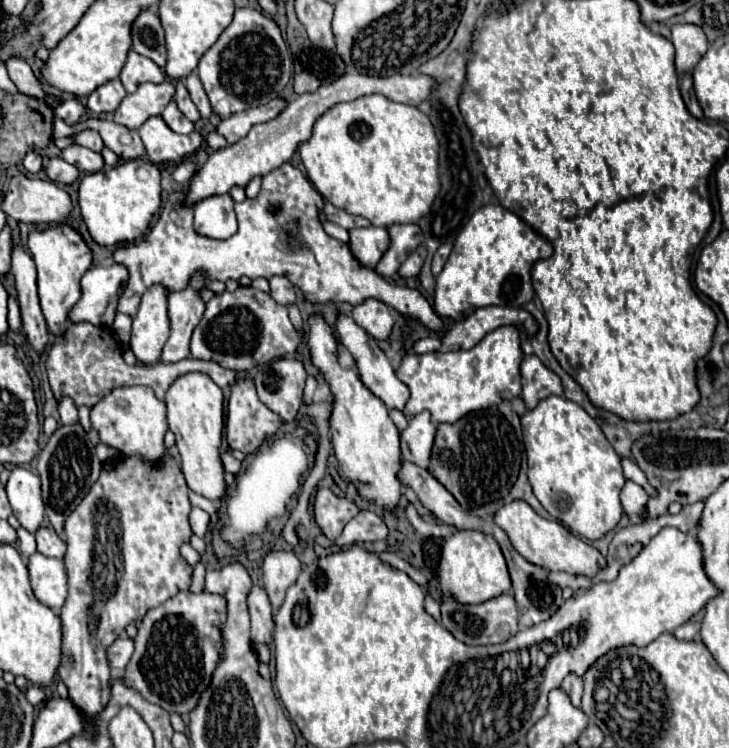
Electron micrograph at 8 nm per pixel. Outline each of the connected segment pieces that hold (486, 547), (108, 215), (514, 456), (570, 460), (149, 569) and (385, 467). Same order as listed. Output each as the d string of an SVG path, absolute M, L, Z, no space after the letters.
M457 531L451 535L441 551L439 585L445 595L453 595L459 603L467 605L477 605L503 593L511 593L505 557L493 535L485 535L481 531Z
M145 159L121 161L115 167L87 173L79 185L79 207L95 243L113 247L123 241L135 241L147 231L151 217L161 207L161 173L157 165Z
M483 409L465 415L457 423L437 427L429 473L447 487L465 511L485 503L499 501L517 481L521 463L521 445L511 423L497 409Z
M551 395L539 401L537 407L527 409L525 415L521 415L521 427L529 461L529 483L533 487L535 497L541 501L547 513L559 519L563 525L567 525L573 533L591 541L601 539L605 533L615 529L623 513L619 493L625 485L625 477L621 457L615 453L611 443L607 443L607 437L603 435L595 419L591 419L581 405L559 395Z
M123 455L113 469L101 469L99 479L65 521L65 567L69 577L69 597L61 609L63 623L63 659L59 679L69 689L69 699L91 721L111 697L111 671L105 649L129 623L139 623L143 615L171 599L179 591L189 591L193 567L181 557L179 547L189 543L193 531L189 525L189 487L179 463L171 455L159 461L147 461L141 455Z
M321 315L309 319L311 331L307 333L307 343L311 349L311 359L315 367L325 375L331 391L335 395L333 415L331 415L331 437L333 451L341 465L343 475L355 485L357 493L365 501L373 501L385 511L395 511L399 499L403 497L403 483L397 477L401 471L401 449L399 449L399 431L389 419L387 407L377 399L361 379L347 369L341 369L337 363L337 341L331 327L323 321Z

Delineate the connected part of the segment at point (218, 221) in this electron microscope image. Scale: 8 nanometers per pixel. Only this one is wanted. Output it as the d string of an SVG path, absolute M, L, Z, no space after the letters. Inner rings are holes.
M211 195L195 205L195 231L211 239L229 239L237 233L233 199L229 195Z

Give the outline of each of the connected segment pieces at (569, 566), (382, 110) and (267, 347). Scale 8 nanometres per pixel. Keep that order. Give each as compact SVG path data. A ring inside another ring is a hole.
M515 499L507 505L501 505L495 513L493 513L493 521L509 535L511 545L531 563L547 569L547 571L567 571L571 575L597 575L599 569L603 569L607 565L605 557L591 547L589 543L585 543L581 537L573 535L569 529L565 529L559 521L551 521L551 519L543 519L541 515L537 515L533 511L533 507L523 501L523 499Z
M367 95L349 103L337 103L327 109L315 123L311 139L299 143L299 155L305 165L309 181L321 193L321 197L335 207L369 219L375 227L389 227L395 223L415 223L423 217L439 191L437 175L437 151L439 141L431 119L417 107L395 103L385 95ZM359 125L359 139L351 135L351 129Z
M239 285L233 293L225 291L207 303L203 319L191 337L191 355L195 359L215 361L225 369L249 371L295 353L301 341L303 331L293 327L287 307L275 303L275 299L263 291Z

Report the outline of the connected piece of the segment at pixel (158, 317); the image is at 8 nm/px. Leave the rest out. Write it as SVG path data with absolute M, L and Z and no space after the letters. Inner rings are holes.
M151 287L141 299L137 317L133 319L131 349L141 363L157 363L163 345L169 337L169 315L167 315L167 287Z

